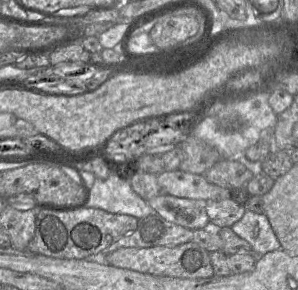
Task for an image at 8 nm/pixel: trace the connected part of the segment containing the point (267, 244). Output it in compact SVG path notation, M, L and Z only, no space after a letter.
M246 209L243 217L231 226L231 229L247 241L256 256L281 249L267 216Z

